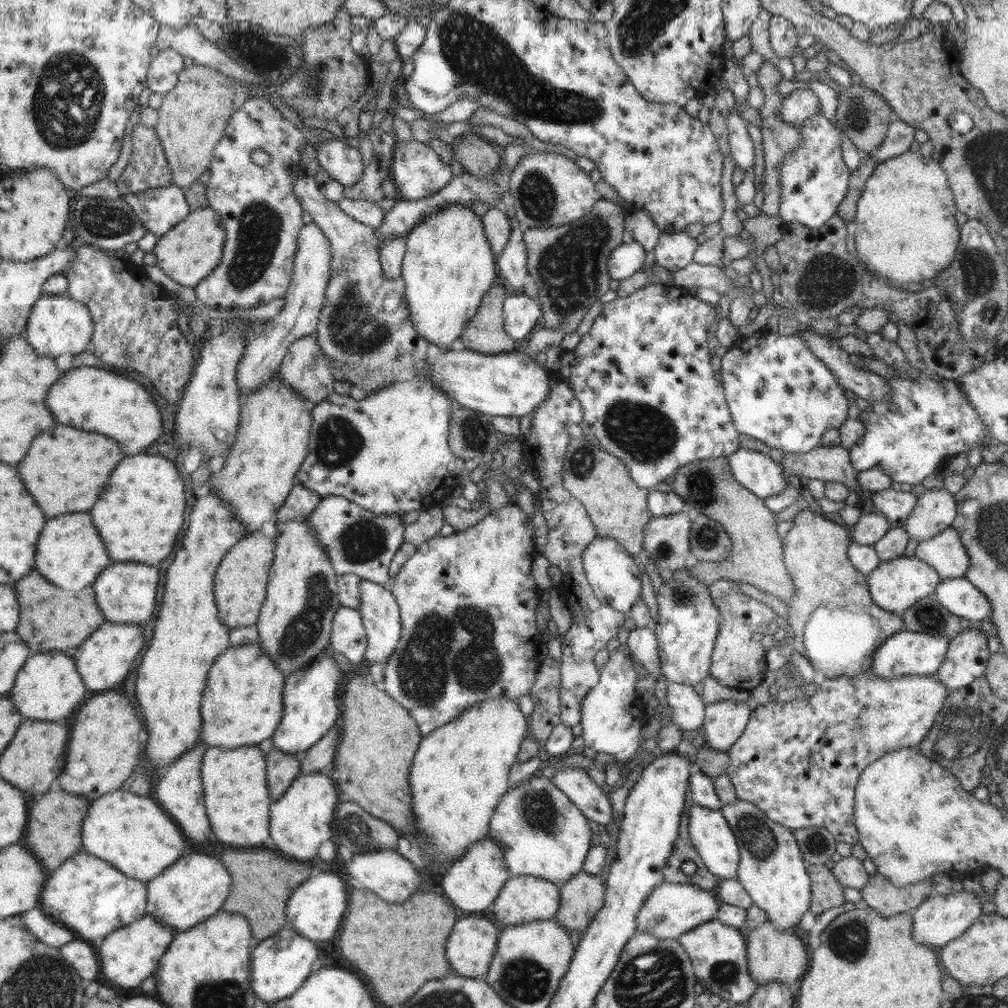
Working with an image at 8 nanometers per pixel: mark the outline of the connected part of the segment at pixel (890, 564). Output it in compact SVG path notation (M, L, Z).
M902 556L901 558L880 562L874 570L866 576L870 596L882 611L902 615L908 608L912 608L919 600L935 592L940 575L929 564L922 563L916 556Z

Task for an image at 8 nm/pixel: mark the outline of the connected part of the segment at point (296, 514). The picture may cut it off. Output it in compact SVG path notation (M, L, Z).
M296 481L290 495L276 514L276 523L288 522L289 520L305 522L306 518L316 509L320 500L314 491L302 487L302 482Z

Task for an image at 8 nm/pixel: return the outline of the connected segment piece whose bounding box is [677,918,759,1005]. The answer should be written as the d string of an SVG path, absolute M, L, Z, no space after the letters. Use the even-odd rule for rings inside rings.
M716 918L681 934L677 941L685 948L694 964L697 983L731 1004L746 1004L759 985L748 973L747 942L739 928L726 926Z

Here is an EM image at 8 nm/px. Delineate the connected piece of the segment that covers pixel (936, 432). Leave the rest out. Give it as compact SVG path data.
M897 371L894 377L887 380L887 384L891 388L891 401L876 401L867 410L860 411L858 419L863 422L865 431L849 449L850 462L857 471L881 466L892 481L917 486L931 474L940 474L941 468L951 456L968 452L971 448L984 450L989 446L991 434L988 427L956 380L942 382L921 377L918 380L908 380Z

